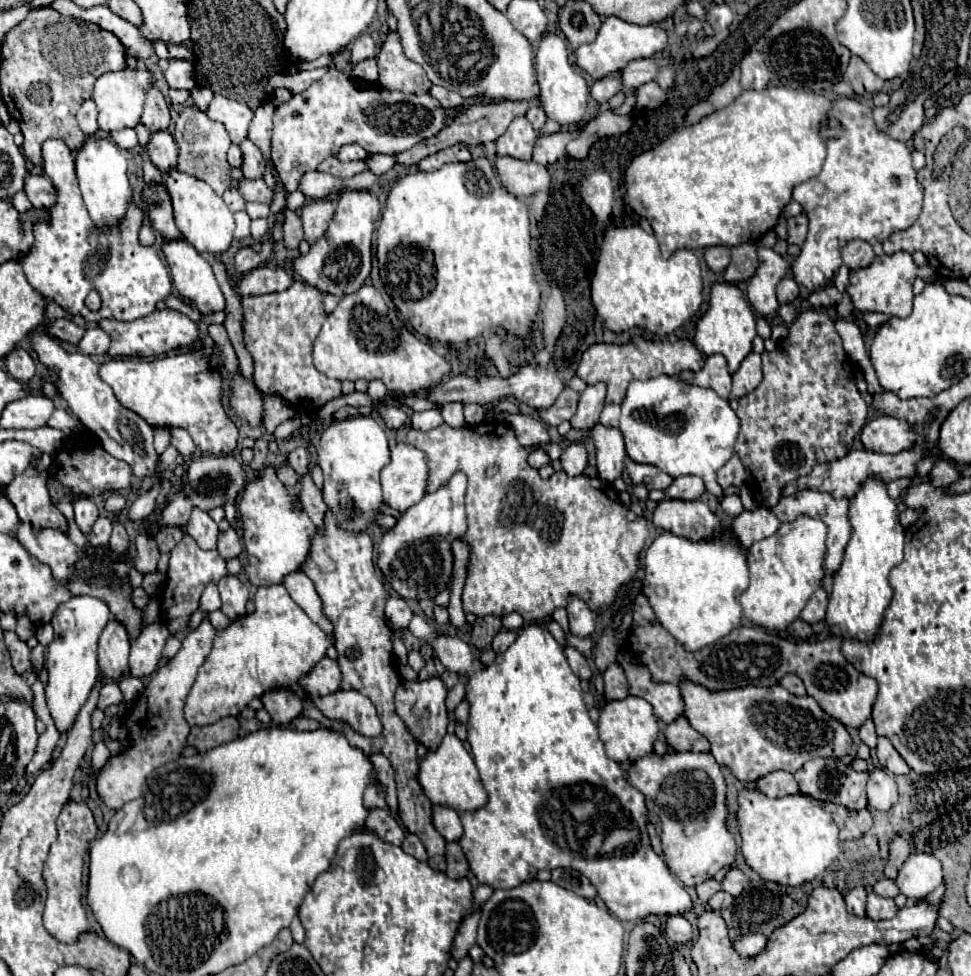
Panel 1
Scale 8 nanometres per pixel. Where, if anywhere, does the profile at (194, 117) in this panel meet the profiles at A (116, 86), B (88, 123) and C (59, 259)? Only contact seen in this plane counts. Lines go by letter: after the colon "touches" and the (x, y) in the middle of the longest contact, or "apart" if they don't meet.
A: apart
B: apart
C: apart

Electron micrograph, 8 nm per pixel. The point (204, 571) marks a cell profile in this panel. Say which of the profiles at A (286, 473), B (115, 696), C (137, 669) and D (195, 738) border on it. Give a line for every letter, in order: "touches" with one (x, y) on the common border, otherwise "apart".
A: apart
B: apart
C: touches (167, 627)
D: apart

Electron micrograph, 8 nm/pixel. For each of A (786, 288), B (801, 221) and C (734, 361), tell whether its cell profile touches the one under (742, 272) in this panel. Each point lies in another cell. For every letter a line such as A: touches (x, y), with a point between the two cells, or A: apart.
A: apart
B: apart
C: touches (731, 281)

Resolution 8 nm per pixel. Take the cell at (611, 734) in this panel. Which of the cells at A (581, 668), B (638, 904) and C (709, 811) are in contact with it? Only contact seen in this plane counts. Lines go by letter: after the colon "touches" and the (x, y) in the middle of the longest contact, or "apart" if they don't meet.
A: apart
B: touches (603, 746)
C: touches (643, 756)

